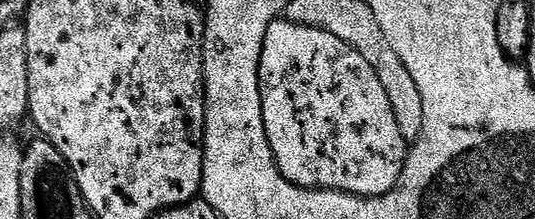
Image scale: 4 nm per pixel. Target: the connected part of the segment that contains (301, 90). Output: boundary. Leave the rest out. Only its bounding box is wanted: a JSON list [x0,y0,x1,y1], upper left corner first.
[258,18,408,196]

